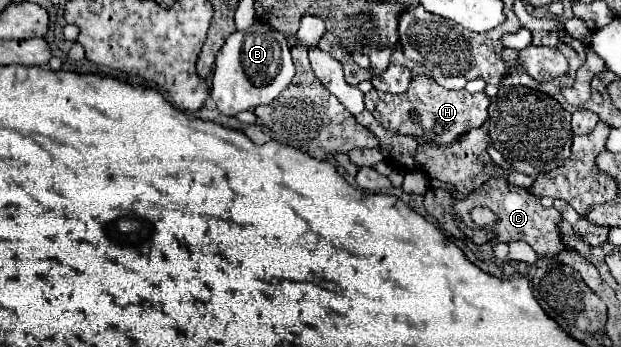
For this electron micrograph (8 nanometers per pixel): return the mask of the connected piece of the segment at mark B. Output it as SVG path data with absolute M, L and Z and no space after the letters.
M255 21L245 31L235 31L227 37L225 45L217 53L211 99L223 115L237 115L241 111L253 111L257 105L269 105L283 89L289 87L295 75L287 39L263 21Z

